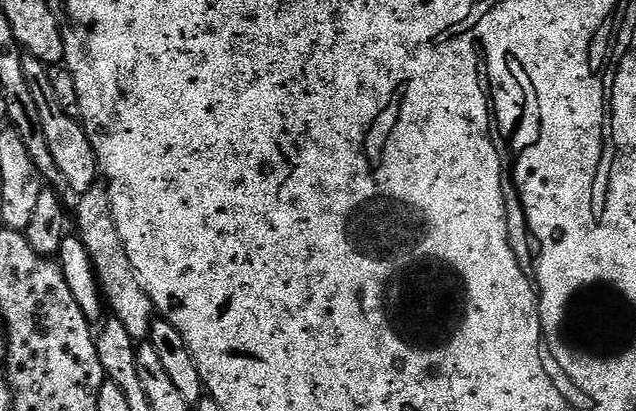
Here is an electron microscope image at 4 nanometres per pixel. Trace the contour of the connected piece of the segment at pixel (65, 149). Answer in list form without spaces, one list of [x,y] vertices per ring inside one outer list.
[[[27,57],[23,66],[25,75],[29,79],[29,91],[33,91],[37,111],[41,111],[41,123],[45,127],[45,139],[49,139],[54,168],[59,169],[60,175],[67,180],[68,187],[75,192],[75,195],[89,192],[101,177],[99,156],[93,151],[93,143],[89,143],[89,135],[83,130],[82,124],[61,107],[53,91],[53,83],[47,74],[48,66],[42,65],[36,57]]]

